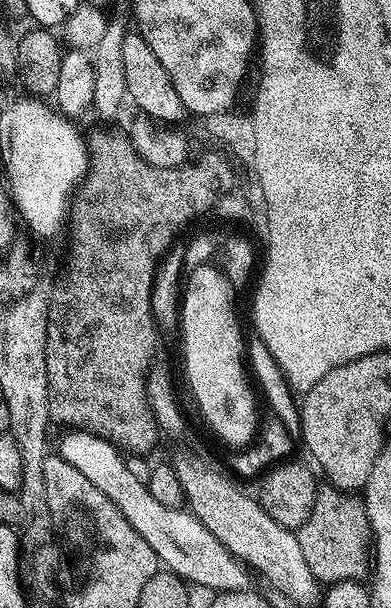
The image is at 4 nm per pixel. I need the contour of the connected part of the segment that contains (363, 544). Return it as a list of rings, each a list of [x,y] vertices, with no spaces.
[[[326,484],[319,489],[312,516],[296,531],[300,549],[304,551],[304,564],[312,568],[312,576],[319,583],[329,584],[367,577],[372,566],[372,535],[366,507],[361,497],[345,490],[335,490]]]

